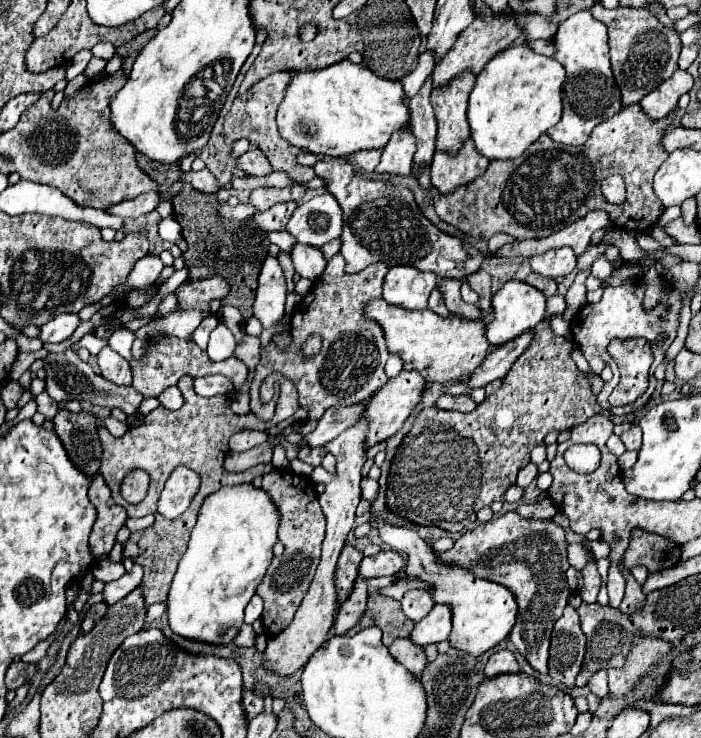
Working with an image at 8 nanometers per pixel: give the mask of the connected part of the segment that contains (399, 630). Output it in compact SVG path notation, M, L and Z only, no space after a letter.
M373 594L369 596L363 618L359 618L359 622L347 634L355 634L367 626L379 626L383 630L383 644L391 646L393 640L409 636L413 622L403 614L401 604L397 600Z

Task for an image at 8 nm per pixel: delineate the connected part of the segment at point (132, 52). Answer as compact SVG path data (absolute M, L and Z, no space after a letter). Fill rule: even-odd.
M147 30L147 32L143 32L143 34L139 34L135 40L131 40L131 42L127 42L127 44L123 44L123 46L117 48L117 54L123 58L123 70L125 70L125 72L131 72L131 66L133 66L135 58L139 56L139 52L143 50L143 46L145 46L155 34L157 34L157 30Z

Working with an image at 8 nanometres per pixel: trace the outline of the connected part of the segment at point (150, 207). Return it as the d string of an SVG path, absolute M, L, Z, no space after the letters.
M147 192L139 198L133 198L133 200L127 200L127 202L121 202L121 204L115 204L115 206L109 206L105 212L107 214L115 214L115 216L121 216L121 218L139 218L143 214L149 214L157 208L159 204L159 196L157 192Z

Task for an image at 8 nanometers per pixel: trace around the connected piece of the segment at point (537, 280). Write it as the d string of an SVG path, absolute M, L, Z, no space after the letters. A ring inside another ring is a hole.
M529 274L529 276L525 278L525 282L527 282L529 286L533 286L533 288L537 288L539 292L543 292L547 298L549 298L549 296L553 296L553 294L555 294L555 290L557 290L555 280L545 278L545 276L539 276L539 274Z

